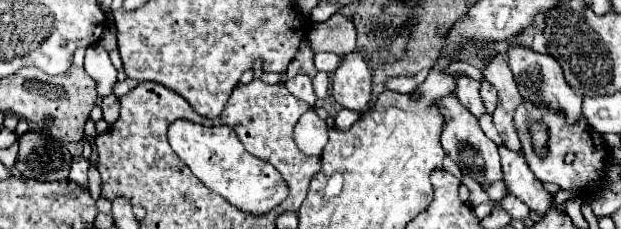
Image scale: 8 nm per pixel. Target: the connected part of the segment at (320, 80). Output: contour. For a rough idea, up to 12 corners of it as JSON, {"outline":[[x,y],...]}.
{"outline":[[328,73],[314,77],[314,91],[318,99],[328,93]]}

